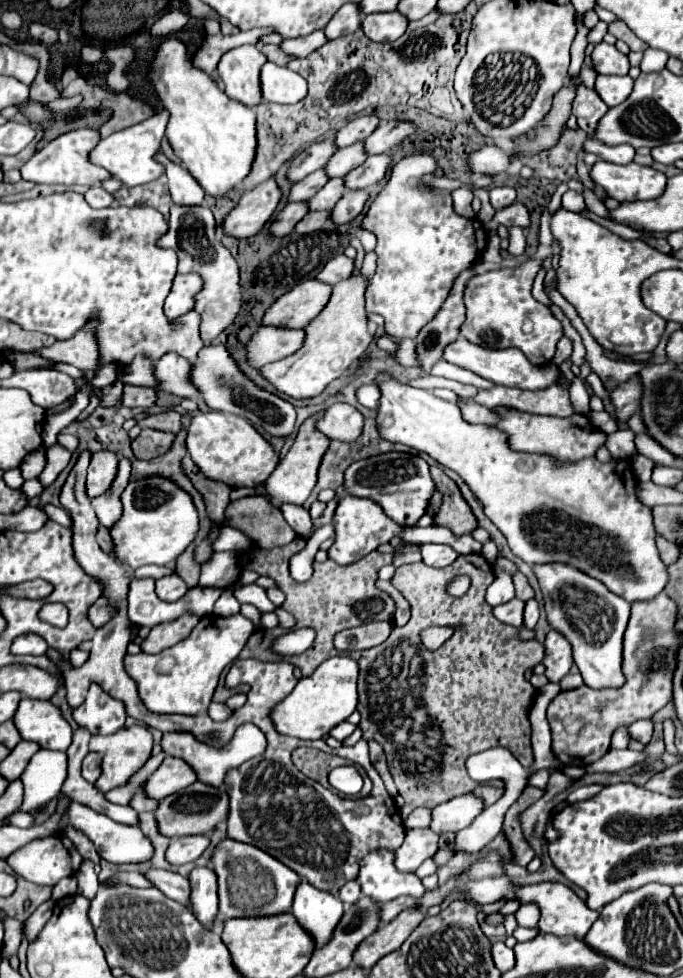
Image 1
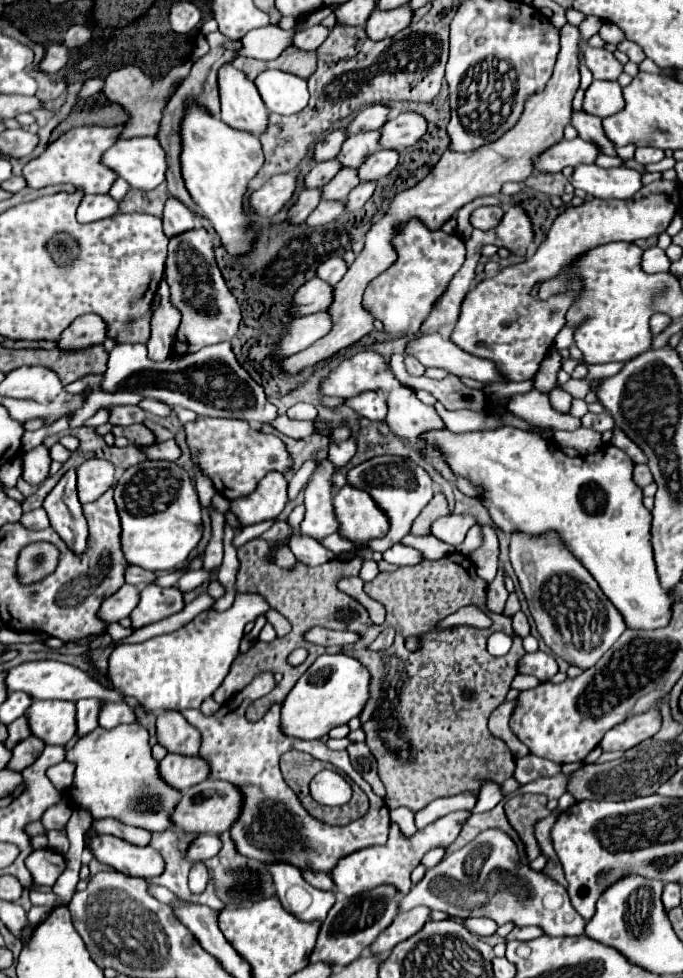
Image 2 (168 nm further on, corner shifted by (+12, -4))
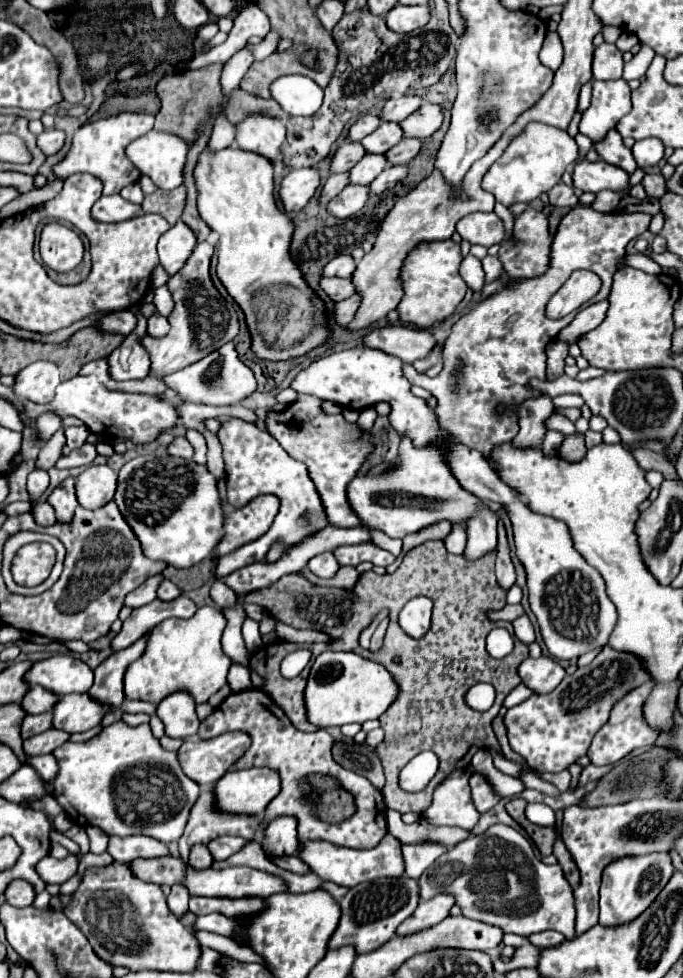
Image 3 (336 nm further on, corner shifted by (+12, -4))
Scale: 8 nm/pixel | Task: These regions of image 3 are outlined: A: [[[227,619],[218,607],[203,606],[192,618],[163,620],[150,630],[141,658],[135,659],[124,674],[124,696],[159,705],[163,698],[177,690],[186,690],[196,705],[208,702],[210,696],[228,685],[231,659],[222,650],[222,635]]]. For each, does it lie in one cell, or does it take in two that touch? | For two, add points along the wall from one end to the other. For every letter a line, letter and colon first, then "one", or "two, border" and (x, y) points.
A: one

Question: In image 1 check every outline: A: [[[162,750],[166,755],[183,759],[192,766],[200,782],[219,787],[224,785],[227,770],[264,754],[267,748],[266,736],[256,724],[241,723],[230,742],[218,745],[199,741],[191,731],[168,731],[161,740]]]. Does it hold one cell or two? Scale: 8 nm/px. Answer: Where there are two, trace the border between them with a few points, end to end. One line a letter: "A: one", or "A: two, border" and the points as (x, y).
A: one

